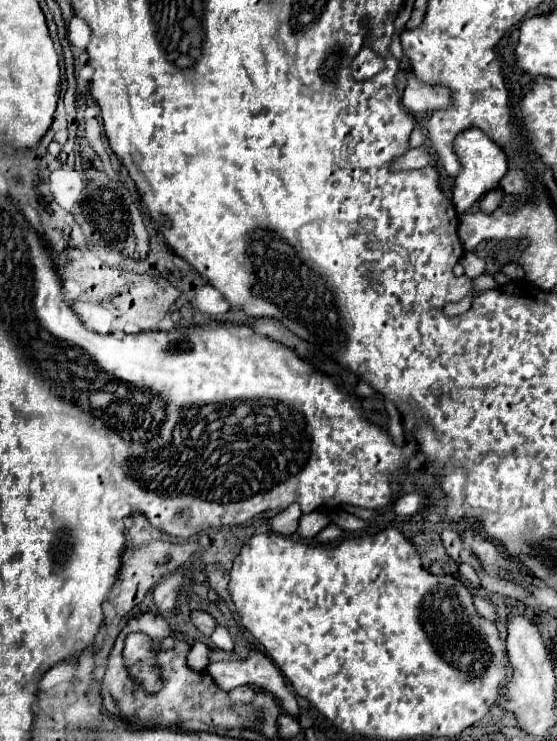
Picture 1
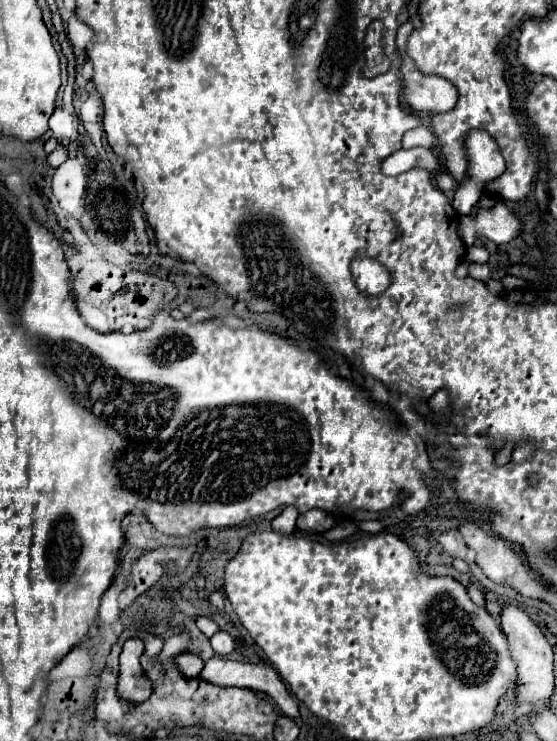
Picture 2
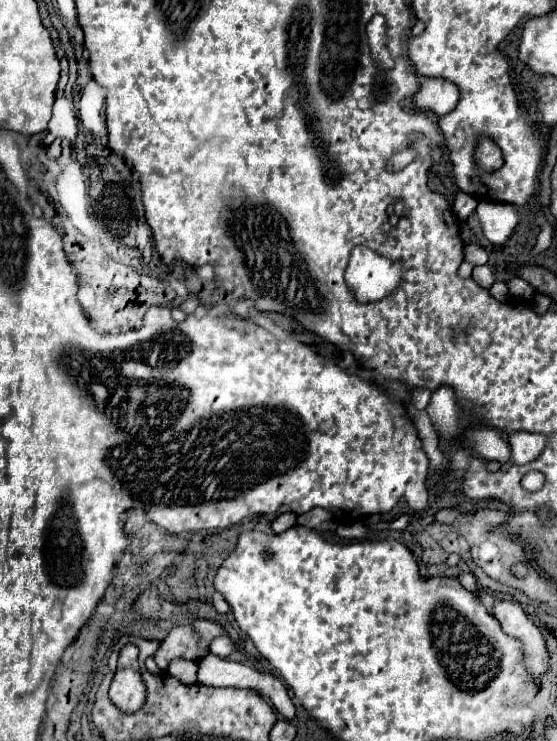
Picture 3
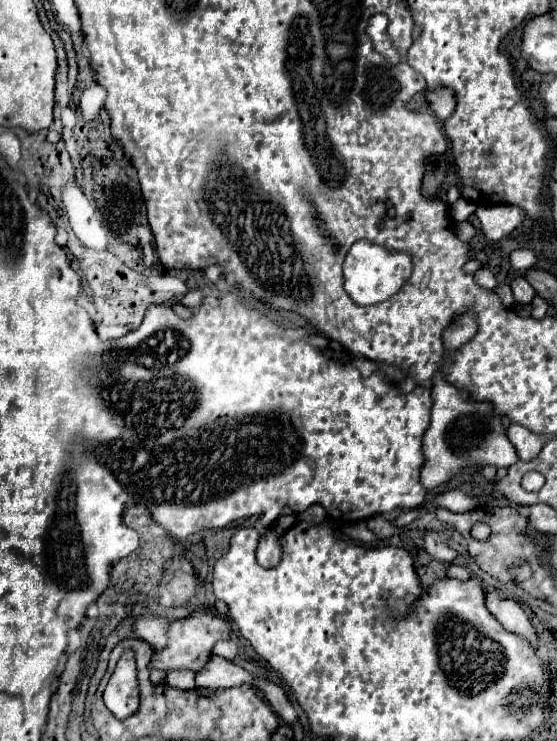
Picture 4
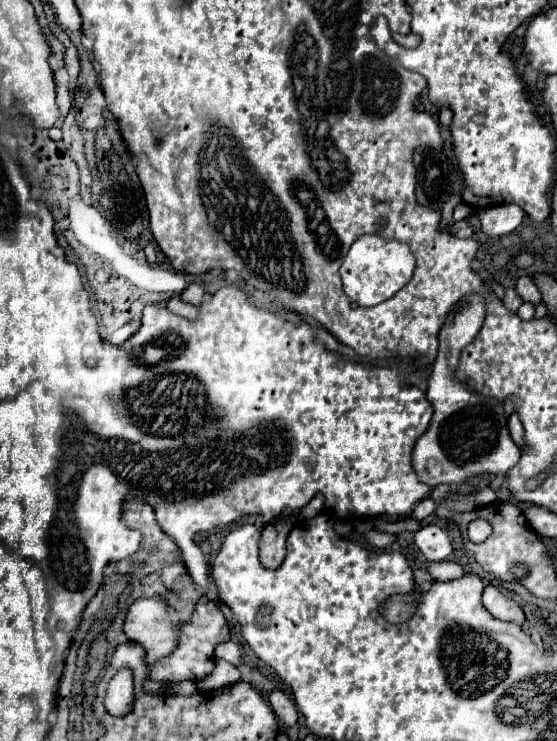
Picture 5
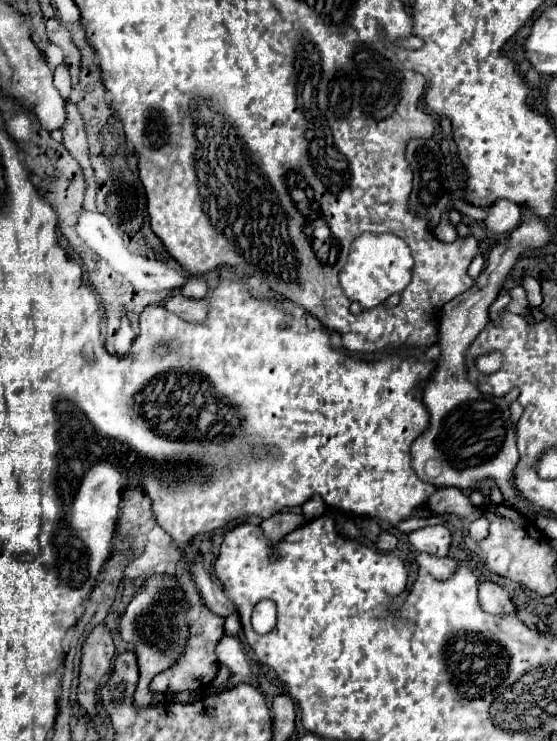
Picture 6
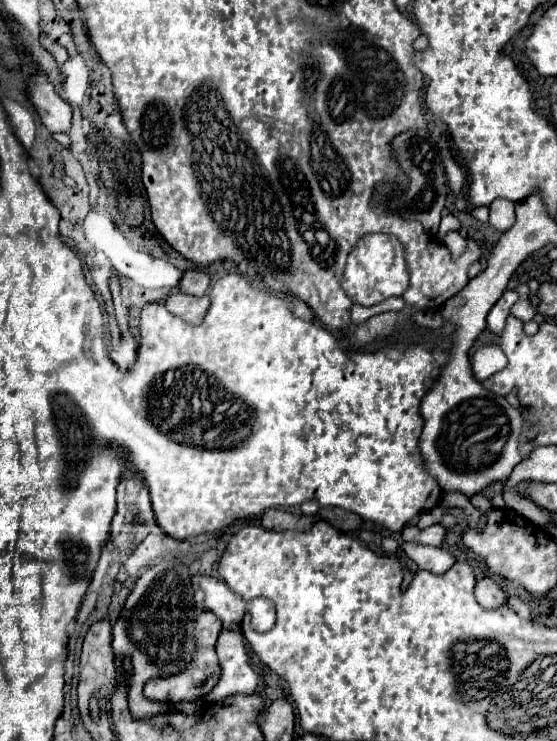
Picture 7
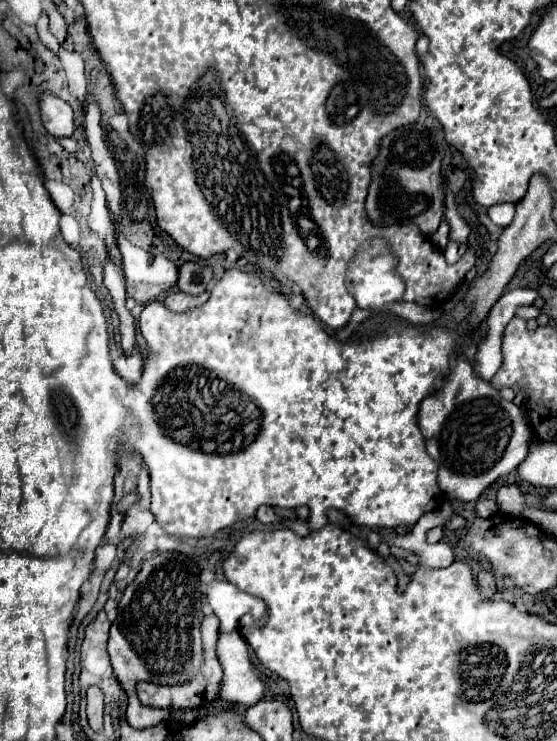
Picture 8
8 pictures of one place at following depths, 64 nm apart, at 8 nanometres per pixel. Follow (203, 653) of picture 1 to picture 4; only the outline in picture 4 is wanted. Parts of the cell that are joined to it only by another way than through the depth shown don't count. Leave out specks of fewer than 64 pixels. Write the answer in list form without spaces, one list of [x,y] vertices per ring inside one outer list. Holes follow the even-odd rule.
[[[172,670],[166,674],[166,682],[182,690],[192,690],[196,686],[192,670]]]

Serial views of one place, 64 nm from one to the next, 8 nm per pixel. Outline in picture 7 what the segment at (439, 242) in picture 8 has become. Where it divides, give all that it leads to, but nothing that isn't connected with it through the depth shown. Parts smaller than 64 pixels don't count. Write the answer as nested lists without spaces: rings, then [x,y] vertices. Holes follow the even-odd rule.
[[[446,214],[442,218],[442,224],[440,224],[440,230],[438,230],[438,238],[442,238],[448,230],[460,230],[460,220],[452,214]]]

